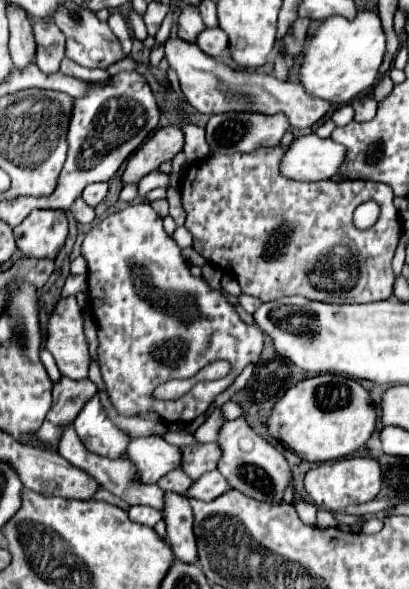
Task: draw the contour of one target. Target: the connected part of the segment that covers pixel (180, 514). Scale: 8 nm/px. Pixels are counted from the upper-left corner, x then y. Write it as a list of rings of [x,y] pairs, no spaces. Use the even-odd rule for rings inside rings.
[[[167,494],[169,508],[163,518],[167,520],[167,538],[175,552],[175,558],[185,564],[197,564],[197,540],[193,534],[193,510],[189,502],[179,494]]]

